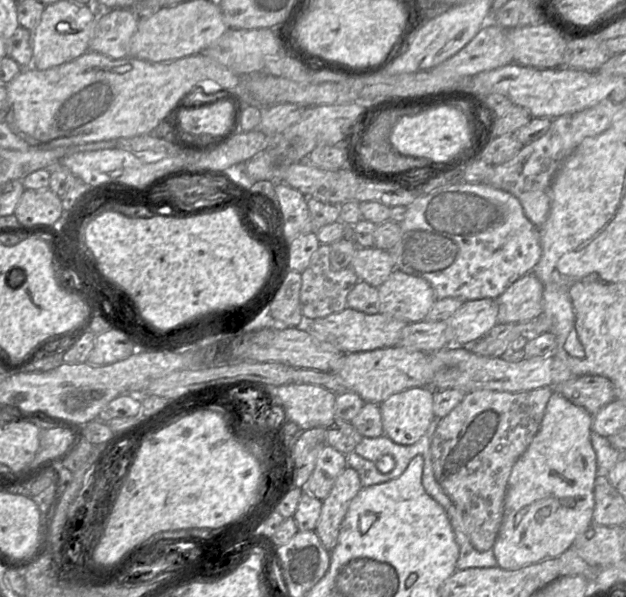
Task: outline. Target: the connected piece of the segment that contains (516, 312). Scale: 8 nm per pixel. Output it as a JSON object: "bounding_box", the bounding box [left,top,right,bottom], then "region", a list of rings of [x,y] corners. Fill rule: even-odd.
{"bounding_box":[497,272,544,324],"region":[[[533,272],[514,282],[497,297],[497,324],[523,323],[539,317],[544,287]]]}

